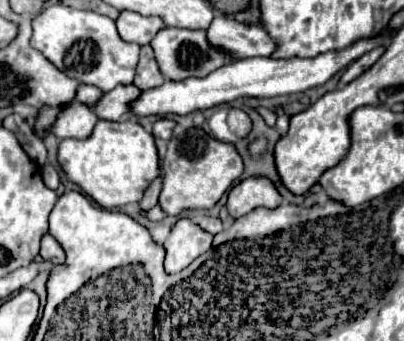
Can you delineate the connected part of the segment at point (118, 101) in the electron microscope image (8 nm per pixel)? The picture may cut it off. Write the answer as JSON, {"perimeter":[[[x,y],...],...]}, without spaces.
{"perimeter":[[[117,85],[113,91],[103,93],[101,99],[91,105],[91,111],[99,117],[99,119],[107,119],[107,121],[119,121],[125,113],[127,113],[127,103],[133,101],[135,97],[139,97],[139,89],[135,85]]]}

